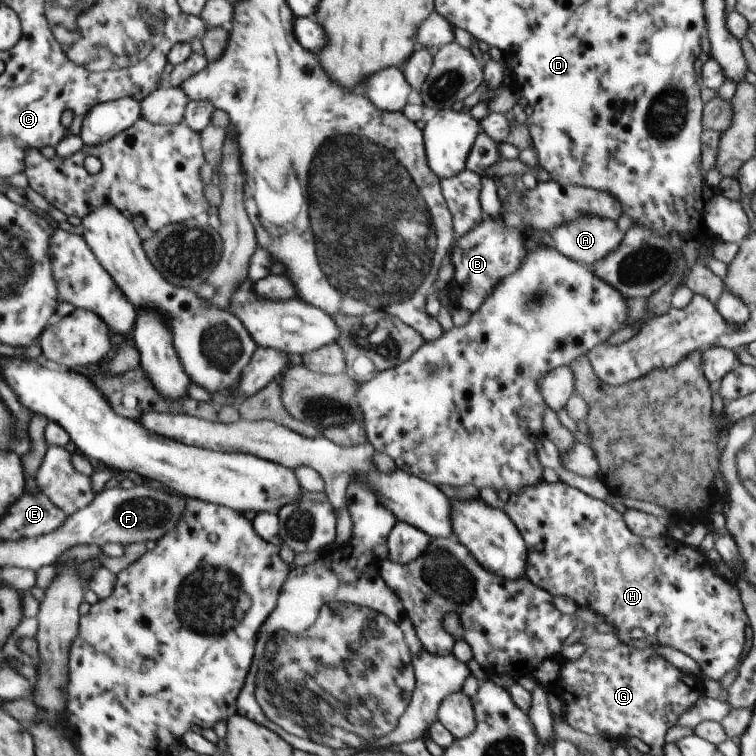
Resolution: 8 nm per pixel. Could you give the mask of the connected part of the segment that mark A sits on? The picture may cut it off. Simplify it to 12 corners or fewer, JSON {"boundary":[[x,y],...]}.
{"boundary":[[590,216],[548,234],[559,254],[586,266],[623,236],[615,221]]}

